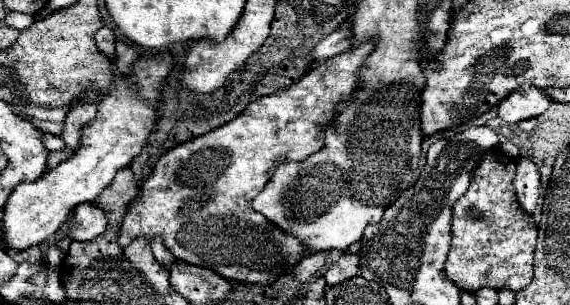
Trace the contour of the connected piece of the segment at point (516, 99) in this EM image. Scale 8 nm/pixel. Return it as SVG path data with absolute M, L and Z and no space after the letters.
M521 87L515 93L507 95L497 105L497 113L507 123L519 123L523 119L539 117L541 113L545 113L549 103L551 99L545 97L543 91L533 89L533 87Z

